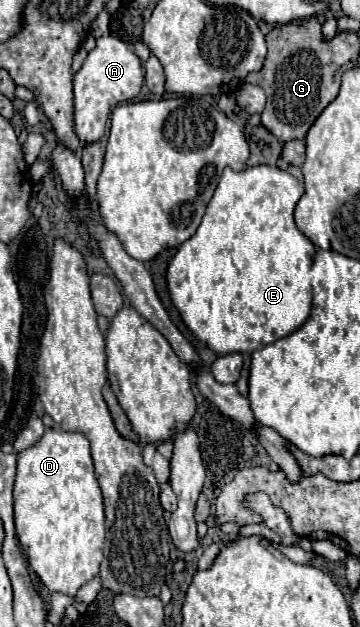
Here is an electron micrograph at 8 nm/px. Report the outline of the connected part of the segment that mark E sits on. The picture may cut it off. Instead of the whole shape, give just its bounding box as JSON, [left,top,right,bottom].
[166,164,316,354]

